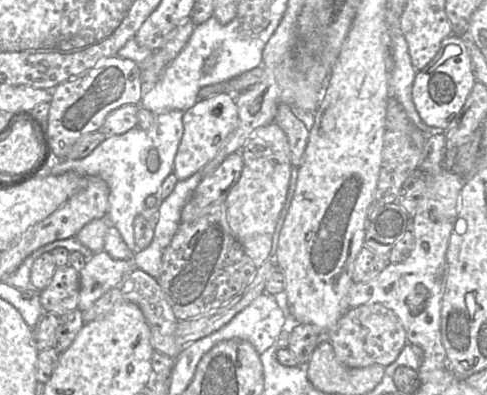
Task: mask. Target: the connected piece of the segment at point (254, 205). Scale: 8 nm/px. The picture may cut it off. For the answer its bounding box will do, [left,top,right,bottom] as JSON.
[225,122,293,268]

